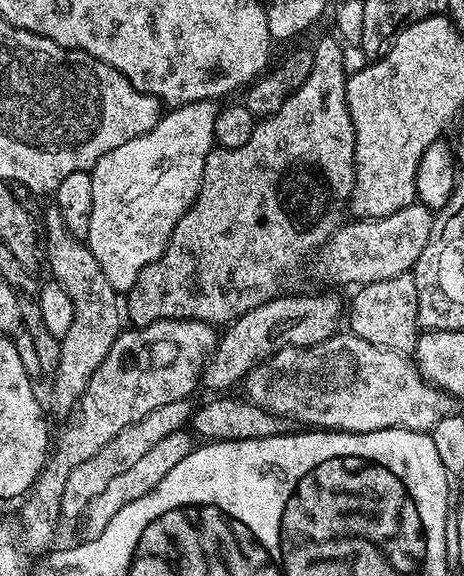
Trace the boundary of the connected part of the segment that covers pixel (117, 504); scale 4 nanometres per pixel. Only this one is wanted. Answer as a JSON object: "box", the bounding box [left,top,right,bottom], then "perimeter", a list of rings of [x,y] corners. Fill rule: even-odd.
{"box":[82,428,197,539],"perimeter":[[[184,428],[178,432],[170,432],[170,436],[158,440],[158,444],[154,444],[154,448],[150,448],[150,452],[145,452],[131,468],[126,468],[126,472],[114,476],[114,480],[110,480],[109,486],[101,494],[94,496],[94,500],[90,500],[90,504],[82,516],[83,537],[89,539],[102,536],[102,532],[106,532],[106,528],[112,524],[114,518],[118,516],[118,512],[127,510],[130,504],[134,504],[134,500],[146,496],[146,492],[154,489],[166,477],[166,472],[170,472],[170,468],[174,468],[174,464],[178,464],[178,460],[186,460],[186,456],[190,456],[190,452],[195,450],[197,445],[197,439]]]}

